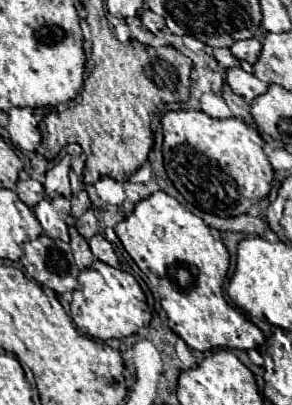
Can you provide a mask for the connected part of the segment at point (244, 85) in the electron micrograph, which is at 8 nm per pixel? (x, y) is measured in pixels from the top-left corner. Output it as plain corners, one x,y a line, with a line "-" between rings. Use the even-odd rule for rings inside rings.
233,67
233,69
227,71
227,83
247,103
251,103
257,95
261,95
261,93
265,93
269,89
267,83
259,81
253,73
245,73
241,67

